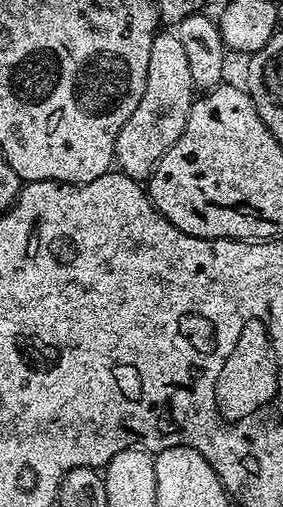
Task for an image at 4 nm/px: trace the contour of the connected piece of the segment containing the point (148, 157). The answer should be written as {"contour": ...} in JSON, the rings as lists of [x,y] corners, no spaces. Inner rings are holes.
{"contour":[[[157,31],[154,42],[150,46],[150,66],[146,74],[146,90],[142,90],[142,98],[138,102],[134,114],[130,114],[130,118],[126,118],[122,130],[118,130],[115,167],[119,171],[125,172],[130,178],[141,182],[147,181],[156,169],[156,164],[162,158],[162,154],[166,154],[166,150],[170,150],[170,146],[174,146],[174,142],[178,142],[178,138],[186,126],[186,118],[192,109],[193,99],[194,89],[190,78],[190,66],[182,42],[178,42],[175,31]]]}

